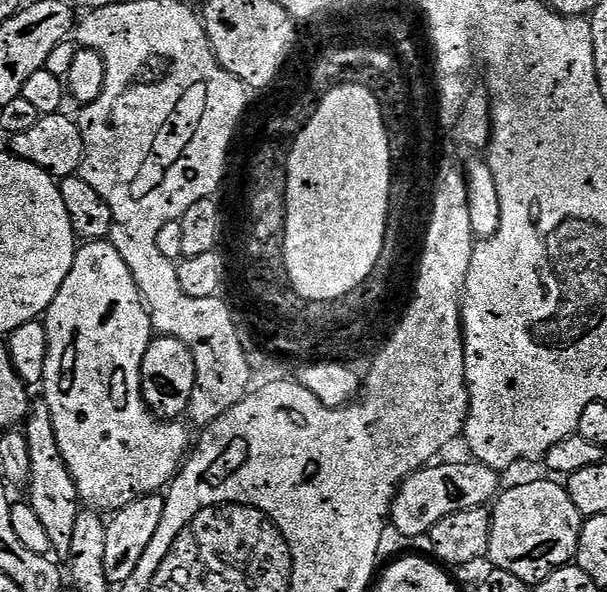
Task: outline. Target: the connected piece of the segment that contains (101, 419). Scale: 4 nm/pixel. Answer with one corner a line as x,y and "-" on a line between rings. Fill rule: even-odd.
97,241
94,243
84,243
77,250
74,257
74,265
62,281
62,289
58,289
58,297
48,307
42,319
44,328
48,331
48,356
46,357
46,369
44,370
44,381
42,392
48,397
46,406
52,414
52,428
58,441
60,456
64,458
64,464
68,466
68,472
74,477
76,488
80,493
80,498
89,508
97,512
115,513
126,505
130,505
141,495
151,495
167,488
172,480
176,478
186,456
189,454
188,431
180,421
165,421
153,414
148,407
147,401
143,397
143,385
141,383
143,358
146,357
147,347
151,345
154,332
152,329
152,318
148,315
148,309
144,305
144,299
140,295
138,285
126,265
122,261
120,250
110,241

